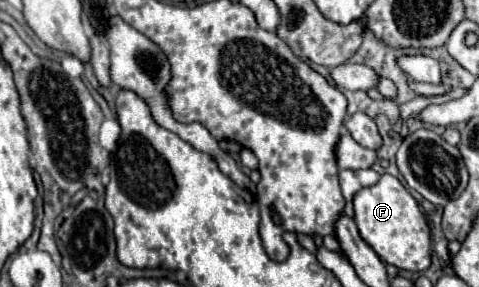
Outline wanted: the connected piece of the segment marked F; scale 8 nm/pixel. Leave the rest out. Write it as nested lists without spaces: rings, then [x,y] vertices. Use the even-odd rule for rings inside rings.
[[[381,175],[379,183],[361,189],[355,195],[353,207],[361,237],[385,263],[407,271],[425,271],[431,265],[431,231],[427,217],[399,179]]]

